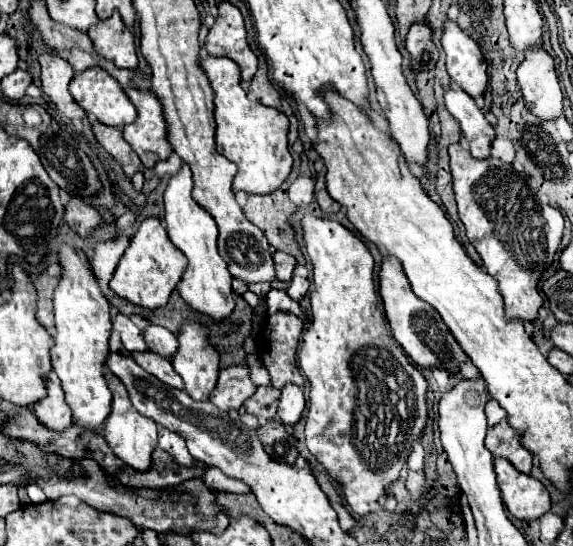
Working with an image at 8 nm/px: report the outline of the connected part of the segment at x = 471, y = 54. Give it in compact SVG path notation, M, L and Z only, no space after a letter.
M453 20L443 22L441 46L447 56L447 72L469 96L479 96L487 88L487 62L477 46Z

